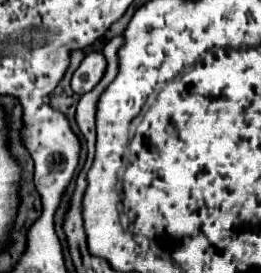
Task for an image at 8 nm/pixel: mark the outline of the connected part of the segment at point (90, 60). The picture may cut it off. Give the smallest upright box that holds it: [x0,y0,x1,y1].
[71,51,107,95]

